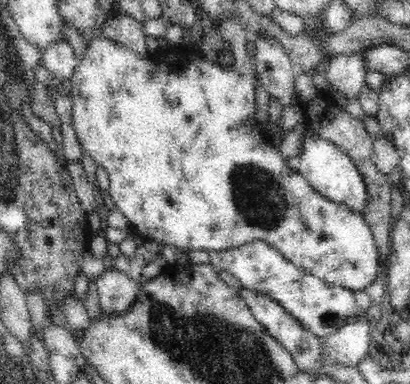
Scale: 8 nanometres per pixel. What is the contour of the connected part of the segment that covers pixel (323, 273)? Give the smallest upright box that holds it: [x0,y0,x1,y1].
[71,20,379,291]

